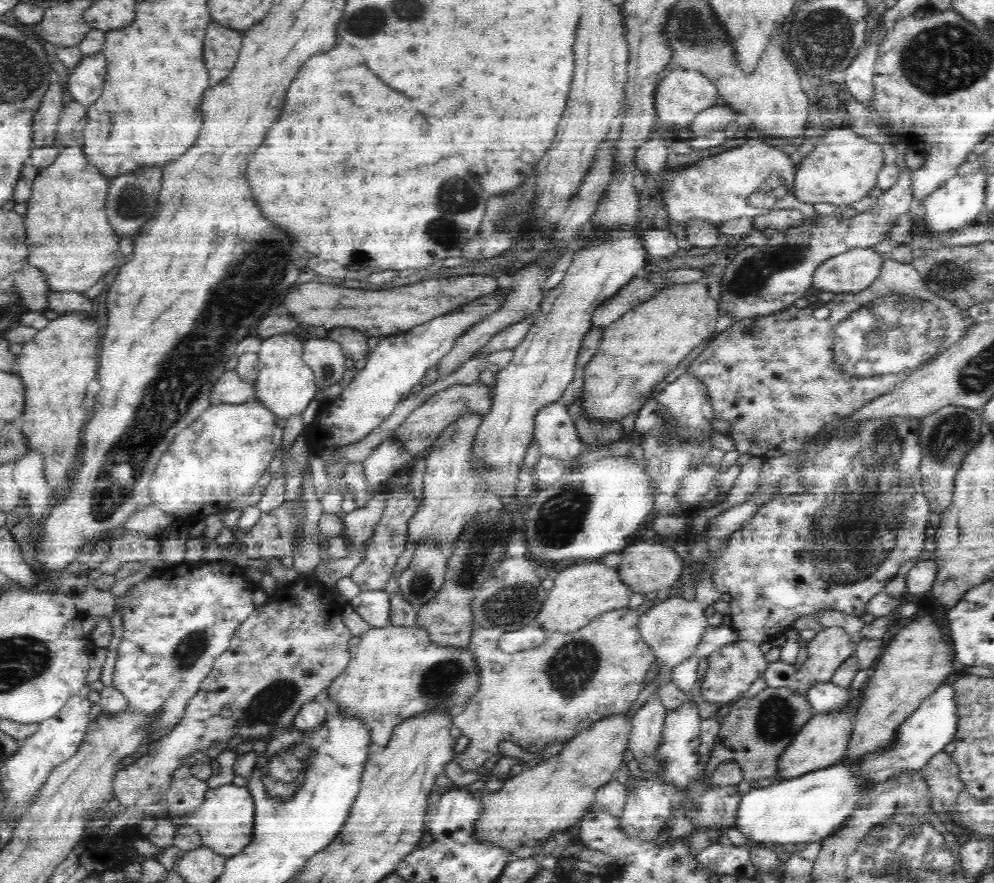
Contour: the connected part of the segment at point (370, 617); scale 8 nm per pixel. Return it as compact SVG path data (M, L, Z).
M385 590L362 591L350 600L350 605L374 628L384 628L389 624L391 595Z

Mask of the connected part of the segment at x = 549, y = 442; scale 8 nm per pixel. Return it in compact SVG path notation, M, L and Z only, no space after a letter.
M558 401L544 404L533 417L533 434L540 455L564 461L570 467L567 474L572 474L580 467L578 458L584 444L578 436L571 413L567 410Z

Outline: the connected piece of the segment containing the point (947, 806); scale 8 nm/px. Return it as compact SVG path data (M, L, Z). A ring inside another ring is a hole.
M942 751L932 756L921 772L930 787L933 800L939 802L942 810L949 815L956 816L956 798L960 791L965 790L959 768L952 762L950 752Z

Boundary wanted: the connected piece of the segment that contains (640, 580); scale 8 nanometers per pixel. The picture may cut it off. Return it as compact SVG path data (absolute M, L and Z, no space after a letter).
M649 540L636 542L636 544L630 542L626 546L628 548L621 551L622 562L618 568L623 583L627 584L632 592L640 594L657 591L663 593L665 589L678 582L685 564L673 548Z

